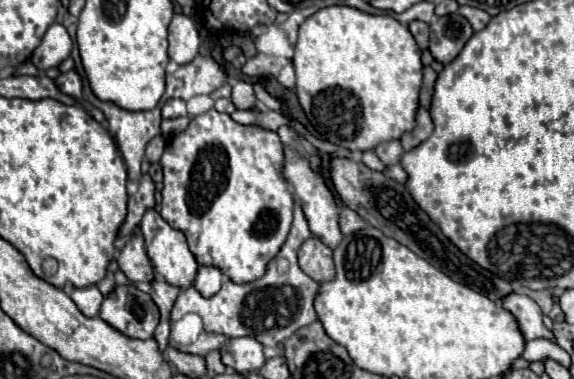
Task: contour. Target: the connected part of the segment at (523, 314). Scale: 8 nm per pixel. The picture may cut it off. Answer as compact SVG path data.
M511 292L501 300L501 304L511 314L515 314L515 318L521 326L521 332L525 334L525 340L535 340L535 338L555 340L553 334L541 322L541 308L529 296L521 296L521 294Z

